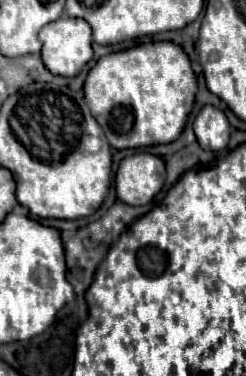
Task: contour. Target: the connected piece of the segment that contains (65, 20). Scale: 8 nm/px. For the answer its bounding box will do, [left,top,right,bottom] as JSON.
[39,16,93,76]

